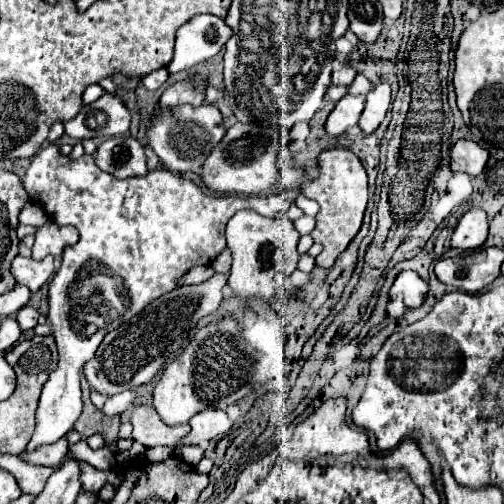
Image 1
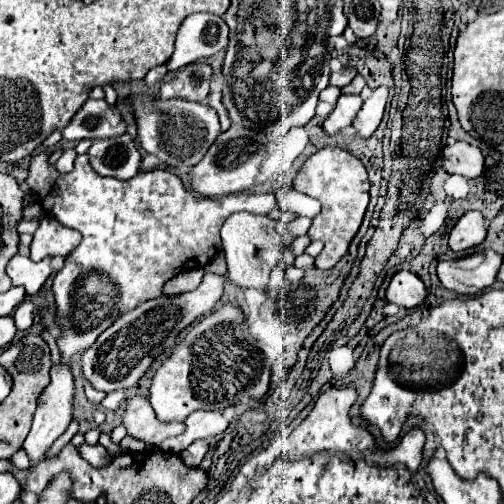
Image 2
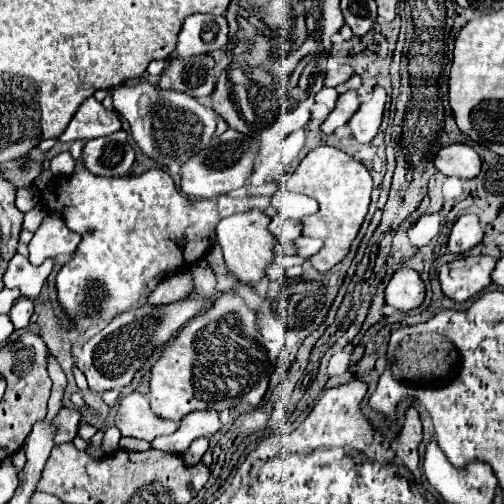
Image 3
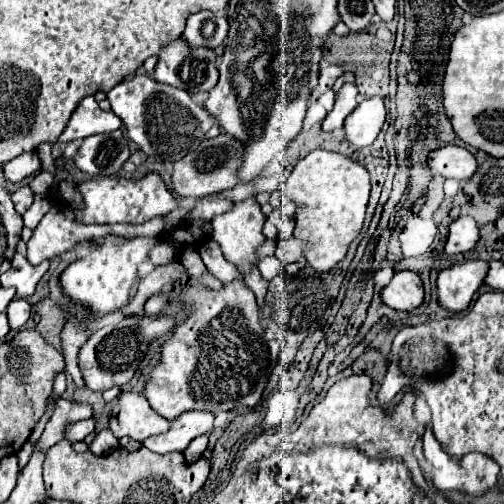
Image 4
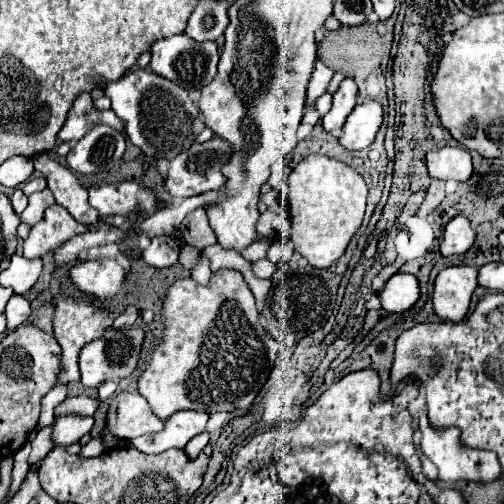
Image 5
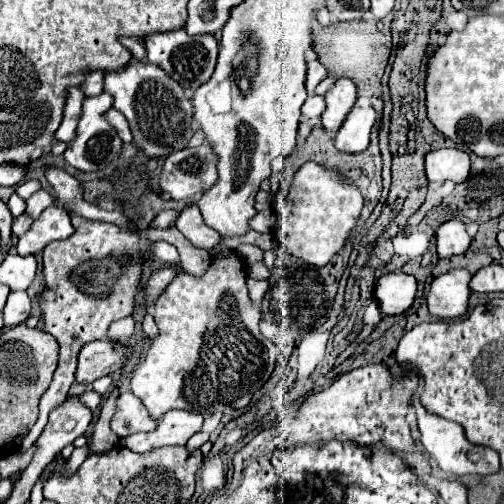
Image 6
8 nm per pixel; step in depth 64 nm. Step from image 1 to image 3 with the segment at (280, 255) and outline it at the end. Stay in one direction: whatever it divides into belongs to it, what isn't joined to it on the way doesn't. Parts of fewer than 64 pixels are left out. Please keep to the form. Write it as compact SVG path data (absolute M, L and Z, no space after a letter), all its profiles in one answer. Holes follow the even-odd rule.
M248 210L226 216L216 226L216 242L222 246L226 266L242 282L258 282L264 276L264 268L274 260L272 248L276 244L276 238L268 232L268 224L270 218L264 212Z

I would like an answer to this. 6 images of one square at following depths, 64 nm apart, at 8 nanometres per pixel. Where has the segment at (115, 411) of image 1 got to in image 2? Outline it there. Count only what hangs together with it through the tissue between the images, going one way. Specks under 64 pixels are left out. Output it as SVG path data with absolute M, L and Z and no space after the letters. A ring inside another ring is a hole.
M124 390L110 392L110 394L106 394L106 398L102 400L102 406L108 408L108 410L116 410L124 398L126 398L126 396L124 396Z

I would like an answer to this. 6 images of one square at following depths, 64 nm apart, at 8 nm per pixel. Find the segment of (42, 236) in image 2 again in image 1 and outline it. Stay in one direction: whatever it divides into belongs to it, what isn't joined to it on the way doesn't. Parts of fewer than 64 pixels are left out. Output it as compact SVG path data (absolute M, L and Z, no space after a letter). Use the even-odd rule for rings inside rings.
M48 220L36 232L36 240L32 246L32 258L42 260L48 254L60 256L68 246L76 242L78 242L78 230L74 226L58 226L54 220Z

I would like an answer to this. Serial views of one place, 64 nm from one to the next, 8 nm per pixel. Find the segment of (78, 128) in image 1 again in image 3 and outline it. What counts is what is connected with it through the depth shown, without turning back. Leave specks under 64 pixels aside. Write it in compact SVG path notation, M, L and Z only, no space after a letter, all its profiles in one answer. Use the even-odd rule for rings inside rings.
M96 98L84 100L84 104L72 116L68 128L60 134L58 140L74 142L74 140L90 140L98 136L108 136L120 130L120 116L116 112L108 112Z

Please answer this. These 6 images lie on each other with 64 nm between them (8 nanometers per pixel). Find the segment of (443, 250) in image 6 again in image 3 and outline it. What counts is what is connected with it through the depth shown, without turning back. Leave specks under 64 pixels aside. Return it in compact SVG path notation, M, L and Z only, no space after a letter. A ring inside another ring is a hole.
M464 214L452 226L452 232L448 238L448 250L454 254L468 252L470 248L474 248L482 240L482 236L484 236L484 230L480 226L478 216Z

